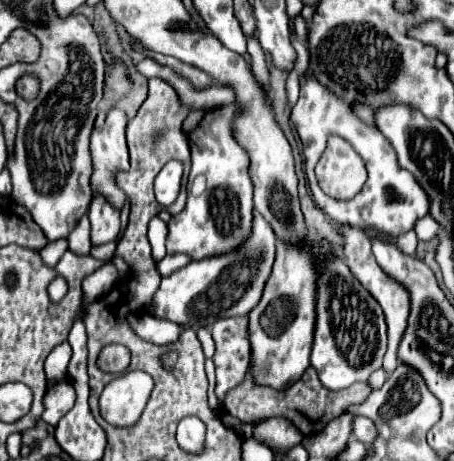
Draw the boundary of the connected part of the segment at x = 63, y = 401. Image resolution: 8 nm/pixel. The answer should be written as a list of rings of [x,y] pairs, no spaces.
[[[59,380],[57,384],[53,384],[47,390],[47,394],[43,398],[45,410],[43,410],[41,418],[47,424],[55,426],[65,416],[65,412],[69,412],[69,408],[73,408],[73,404],[75,404],[75,388],[67,380]]]

